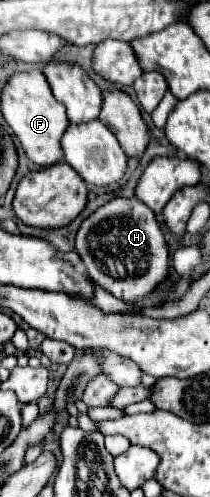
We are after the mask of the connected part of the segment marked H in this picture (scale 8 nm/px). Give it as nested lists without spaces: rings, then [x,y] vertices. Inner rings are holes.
[[[114,198],[86,218],[76,236],[76,252],[86,264],[90,280],[124,302],[138,302],[168,278],[170,252],[162,226],[138,198]]]

